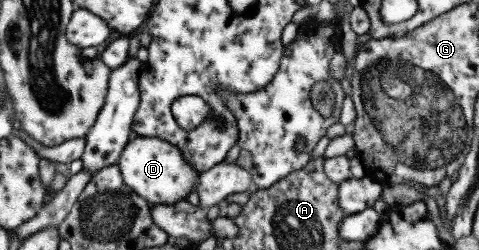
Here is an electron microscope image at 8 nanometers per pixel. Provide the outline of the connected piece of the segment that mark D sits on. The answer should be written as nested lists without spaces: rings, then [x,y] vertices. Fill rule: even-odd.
[[[134,135],[122,150],[116,164],[121,171],[123,182],[150,204],[174,205],[186,199],[192,191],[197,191],[201,174],[185,160],[180,149],[158,137]]]

